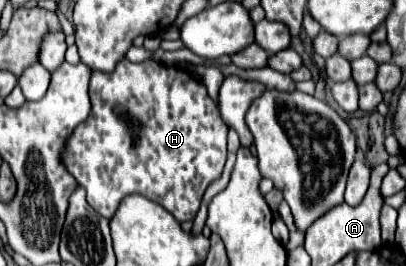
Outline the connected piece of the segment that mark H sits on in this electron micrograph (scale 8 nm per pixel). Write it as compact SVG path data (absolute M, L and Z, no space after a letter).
M123 59L111 73L93 71L89 95L93 103L91 117L77 127L63 151L63 163L85 187L89 205L109 219L125 195L141 193L165 207L179 223L193 221L205 189L221 177L227 159L227 125L207 95L207 87L177 65L167 67L153 59L143 63Z

